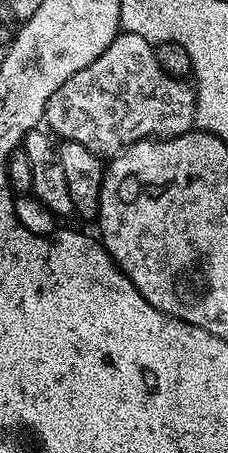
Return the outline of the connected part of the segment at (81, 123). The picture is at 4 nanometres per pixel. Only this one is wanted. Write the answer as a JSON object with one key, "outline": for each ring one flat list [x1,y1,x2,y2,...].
{"outline":[[122,32,88,68,80,68,76,76,64,80,52,92,44,122,49,133,59,134,62,142,84,144,93,154,113,156,137,142,191,133,196,126,195,93,189,81,168,76,156,64,151,43]]}

